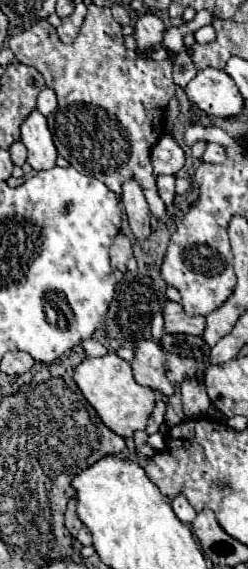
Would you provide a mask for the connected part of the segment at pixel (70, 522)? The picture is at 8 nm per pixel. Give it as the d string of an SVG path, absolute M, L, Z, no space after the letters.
M70 500L68 502L68 508L66 508L66 528L70 530L72 536L76 536L78 530L82 528L82 522L76 516L76 502L74 500Z

